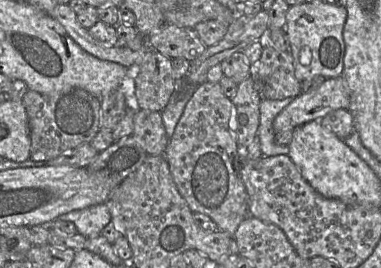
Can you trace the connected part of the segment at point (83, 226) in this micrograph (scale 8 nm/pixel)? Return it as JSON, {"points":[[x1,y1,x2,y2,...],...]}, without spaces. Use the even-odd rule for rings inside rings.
{"points":[[107,203,89,206,58,216,56,220,74,223,78,233,87,237,101,235,103,229,111,221,111,212]]}

